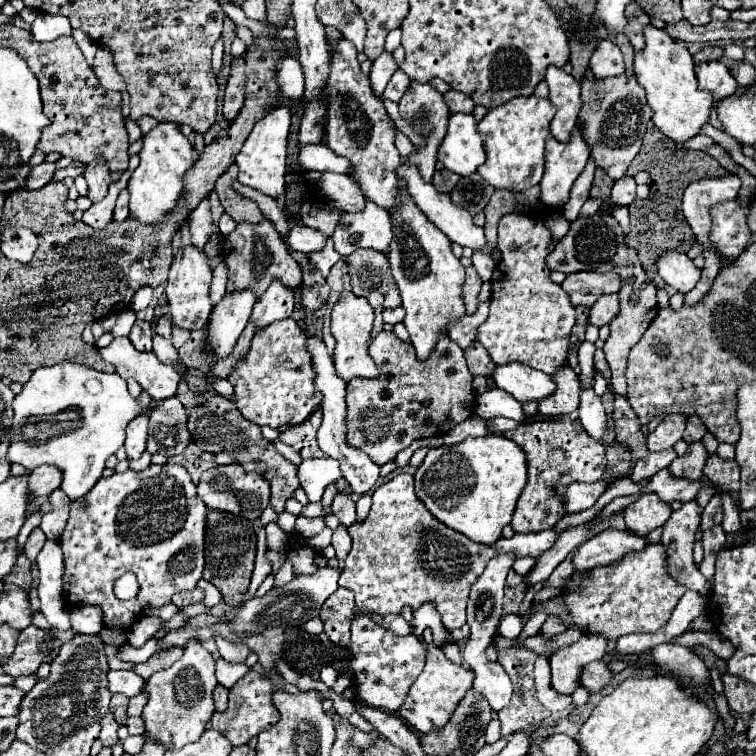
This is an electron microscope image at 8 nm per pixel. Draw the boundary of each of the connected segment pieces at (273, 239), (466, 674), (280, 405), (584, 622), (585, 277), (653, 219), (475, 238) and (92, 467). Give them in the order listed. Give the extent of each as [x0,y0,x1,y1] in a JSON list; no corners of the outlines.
[[222,217,302,297],[398,643,474,733],[228,319,320,429],[558,543,686,641],[562,271,620,307],[626,125,728,287],[398,161,486,249],[8,359,154,499]]

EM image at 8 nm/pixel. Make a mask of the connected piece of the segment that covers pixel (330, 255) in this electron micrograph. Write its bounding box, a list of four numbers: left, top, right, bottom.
[308,239,340,273]

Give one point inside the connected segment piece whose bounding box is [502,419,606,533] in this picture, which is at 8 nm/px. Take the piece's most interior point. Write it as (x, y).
(540, 505)

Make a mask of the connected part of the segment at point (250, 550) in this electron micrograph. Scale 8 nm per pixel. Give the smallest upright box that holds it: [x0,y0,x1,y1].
[204,509,256,607]

